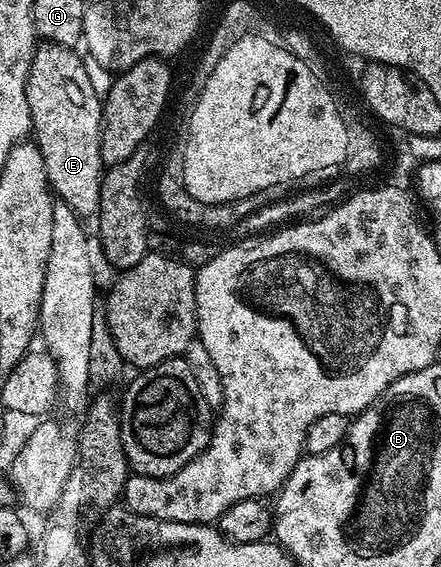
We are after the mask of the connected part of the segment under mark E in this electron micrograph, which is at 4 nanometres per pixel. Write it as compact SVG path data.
M40 43L33 51L31 68L27 76L27 106L31 116L33 140L43 156L50 189L56 197L65 202L81 218L93 215L101 207L101 182L105 165L101 156L101 122L104 118L104 105L101 95L88 79L84 57L69 46Z

